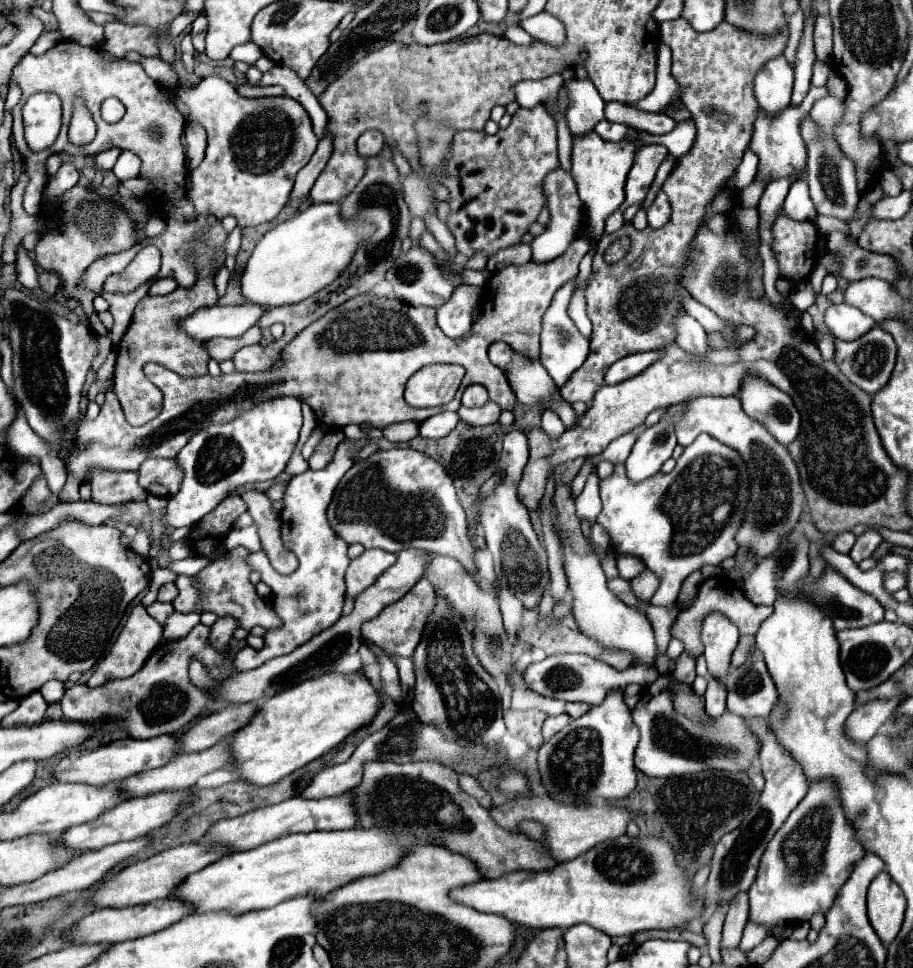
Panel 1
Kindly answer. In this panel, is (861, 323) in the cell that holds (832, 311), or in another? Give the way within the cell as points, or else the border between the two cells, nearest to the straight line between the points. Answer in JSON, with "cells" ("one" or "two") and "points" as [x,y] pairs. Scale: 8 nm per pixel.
{"cells":"one","points":[[841,320]]}

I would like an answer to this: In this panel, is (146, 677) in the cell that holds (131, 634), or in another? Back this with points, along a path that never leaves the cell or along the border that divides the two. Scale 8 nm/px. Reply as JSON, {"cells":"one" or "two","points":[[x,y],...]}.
{"cells":"two","points":[[87,684],[90,687],[97,687],[115,678],[132,676],[143,667],[143,664],[153,653],[153,650],[160,644]]}

